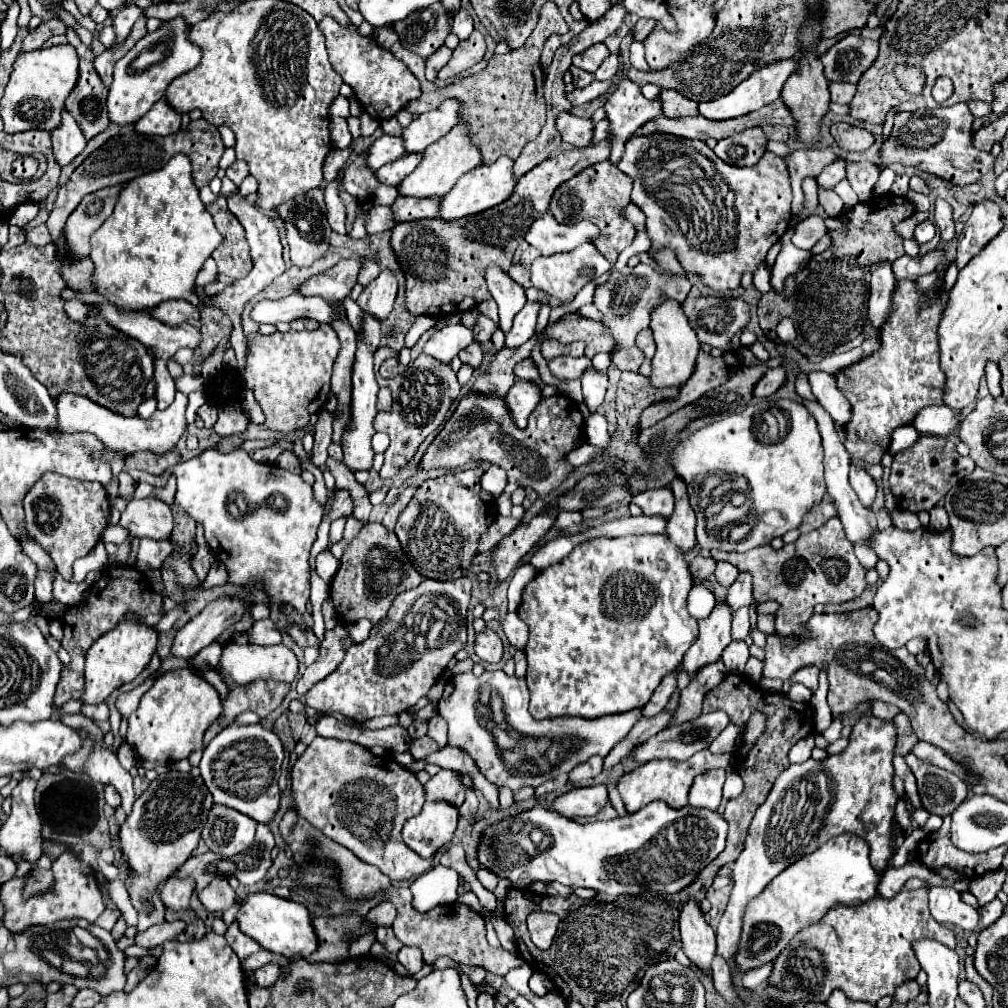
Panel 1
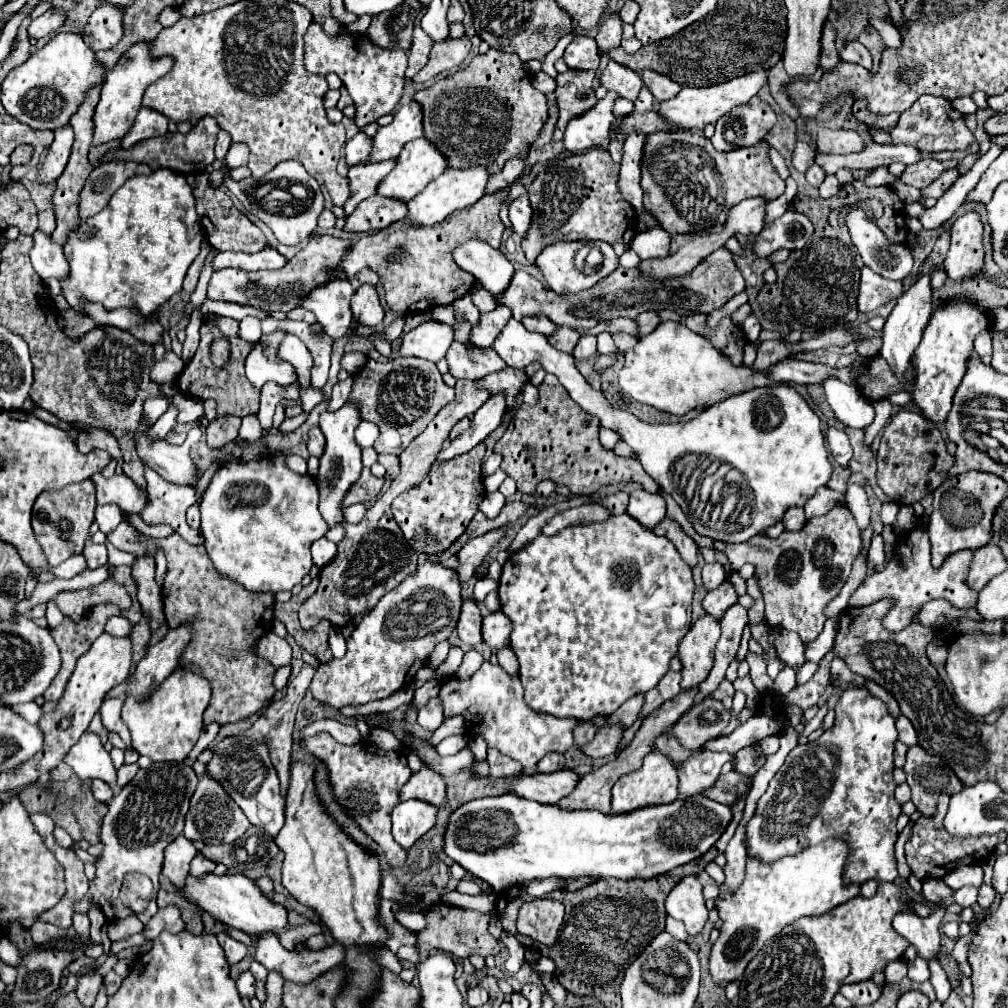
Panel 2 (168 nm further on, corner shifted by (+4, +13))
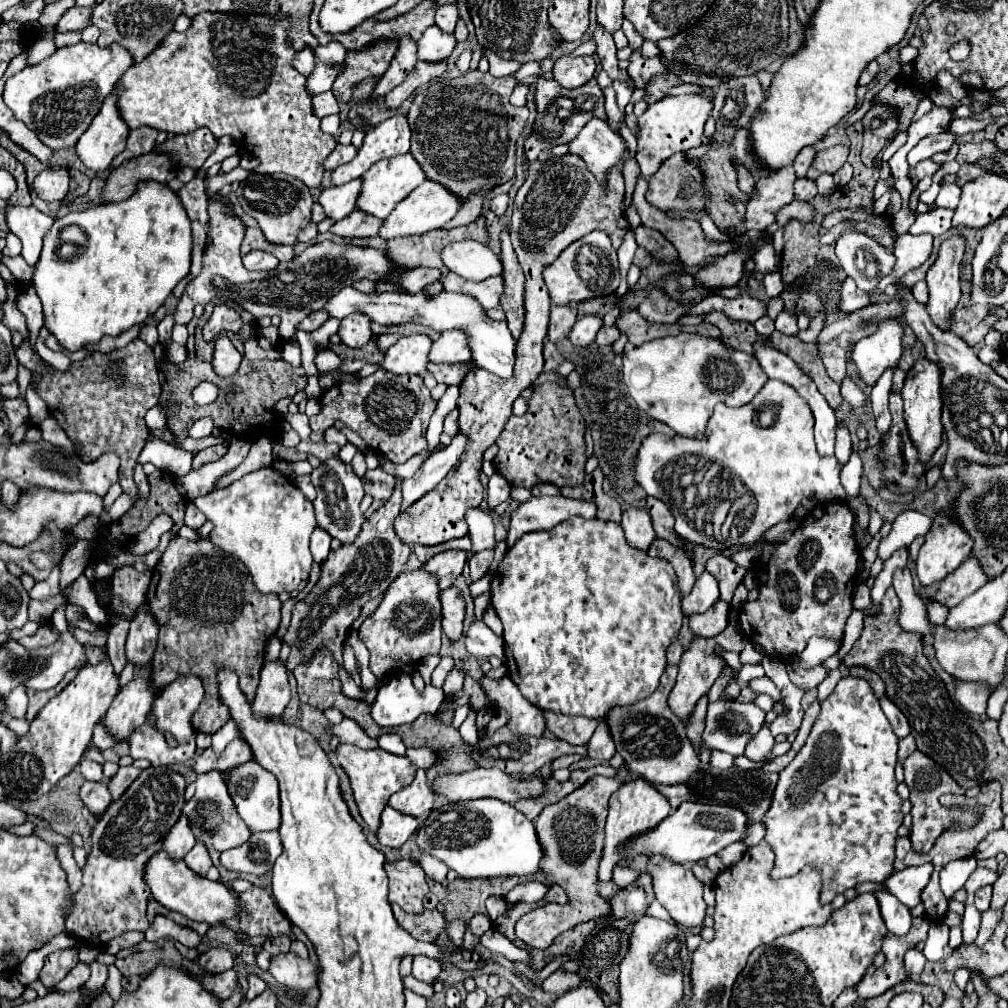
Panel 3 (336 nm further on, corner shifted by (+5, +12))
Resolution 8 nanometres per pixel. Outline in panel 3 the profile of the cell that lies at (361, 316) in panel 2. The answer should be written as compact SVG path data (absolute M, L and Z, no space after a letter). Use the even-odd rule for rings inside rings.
M352 313L350 317L344 317L340 321L338 335L340 335L342 343L346 343L348 347L364 347L368 343L368 339L372 337L370 325L372 323L364 313Z

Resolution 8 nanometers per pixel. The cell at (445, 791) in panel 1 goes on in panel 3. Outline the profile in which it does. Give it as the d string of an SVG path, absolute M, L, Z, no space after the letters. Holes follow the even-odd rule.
M418 769L416 779L408 787L394 793L388 799L388 805L414 817L426 817L434 809L434 799L436 799L434 789L430 789L430 785L426 783L424 771Z

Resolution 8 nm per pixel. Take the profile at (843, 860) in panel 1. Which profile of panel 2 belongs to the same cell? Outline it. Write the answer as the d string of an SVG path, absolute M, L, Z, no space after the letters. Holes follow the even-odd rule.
M825 840L825 844L807 848L799 852L799 856L779 858L771 864L747 860L741 886L733 894L727 894L725 898L721 896L717 902L723 926L709 954L709 972L713 982L721 986L739 980L763 942L777 936L795 920L803 916L823 916L831 908L855 898L859 894L859 884L843 886L841 880L845 860L847 846L843 840Z

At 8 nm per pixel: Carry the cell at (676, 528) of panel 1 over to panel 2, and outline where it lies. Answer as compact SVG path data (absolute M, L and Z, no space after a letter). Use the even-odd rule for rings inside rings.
M663 520L661 524L657 524L657 526L653 528L653 532L655 532L657 536L667 536L667 538L675 544L677 552L681 554L681 558L687 562L689 568L695 568L695 566L697 566L697 546L695 546L695 542L679 528L677 522L671 524L671 520Z

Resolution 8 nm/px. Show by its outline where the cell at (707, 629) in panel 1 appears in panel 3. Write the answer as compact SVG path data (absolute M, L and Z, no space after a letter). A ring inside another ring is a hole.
M694 637L690 647L684 651L682 655L682 661L680 661L680 667L678 667L678 677L676 677L676 685L668 697L668 705L672 707L672 711L682 719L686 721L686 717L692 713L696 701L706 695L712 687L712 683L716 681L716 677L720 675L722 667L726 665L726 661L716 655L716 639L714 637Z

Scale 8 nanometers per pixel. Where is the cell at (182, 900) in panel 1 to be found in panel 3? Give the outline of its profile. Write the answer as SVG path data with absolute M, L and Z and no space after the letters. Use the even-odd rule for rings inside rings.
M182 815L180 821L166 835L164 851L168 853L168 857L172 861L182 861L186 857L186 853L194 847L194 843L196 843L196 839L188 827L188 819Z

